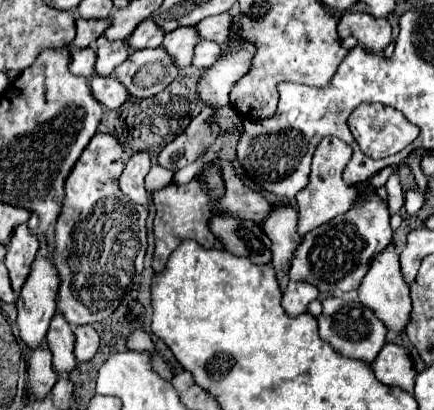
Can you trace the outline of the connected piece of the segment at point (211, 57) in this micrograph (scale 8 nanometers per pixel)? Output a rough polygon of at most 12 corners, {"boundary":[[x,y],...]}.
{"boundary":[[197,43],[193,65],[209,69],[221,55],[221,45]]}

